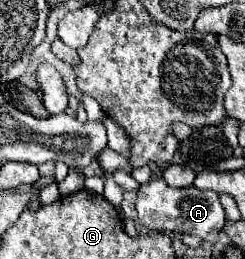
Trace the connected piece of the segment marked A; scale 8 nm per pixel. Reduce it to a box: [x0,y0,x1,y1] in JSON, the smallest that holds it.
[136,178,224,242]

